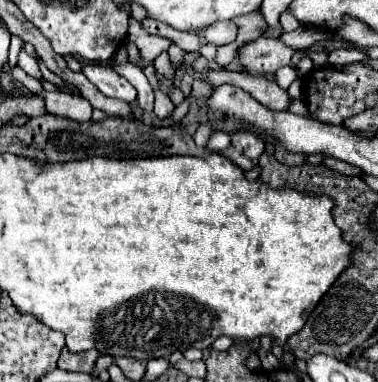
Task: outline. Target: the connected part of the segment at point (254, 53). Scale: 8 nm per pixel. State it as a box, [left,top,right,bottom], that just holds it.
[238,37,296,77]

